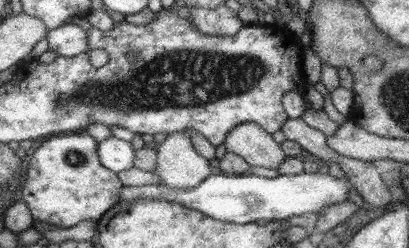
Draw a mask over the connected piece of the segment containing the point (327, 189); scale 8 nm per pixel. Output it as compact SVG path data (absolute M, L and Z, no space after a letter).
M313 172L295 174L295 176L278 175L266 178L252 174L211 174L195 188L165 188L157 184L124 187L119 192L118 204L131 204L145 199L173 201L187 208L206 213L215 220L235 224L255 223L257 220L281 221L286 223L291 216L307 213L319 214L323 207L331 203L341 203L349 198L351 182L347 176L335 178L329 173Z

